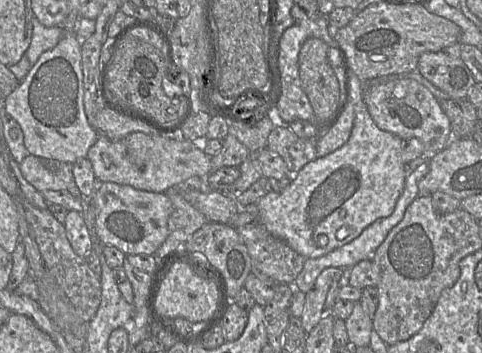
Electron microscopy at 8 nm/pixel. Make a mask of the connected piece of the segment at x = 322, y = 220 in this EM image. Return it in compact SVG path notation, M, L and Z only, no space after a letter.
M350 69L347 89L350 92L349 101L353 104L355 118L349 140L338 150L307 163L297 174L290 175L290 184L288 186L279 192L266 193L256 203L259 212L258 222L260 222L272 235L284 240L293 250L305 258L318 258L326 255L357 238L364 229L376 220L390 216L395 209L397 200L403 192L406 176L409 170L408 166L403 163L401 158L402 139L392 133L380 130L377 127L363 100L364 84L365 82L351 72Z

